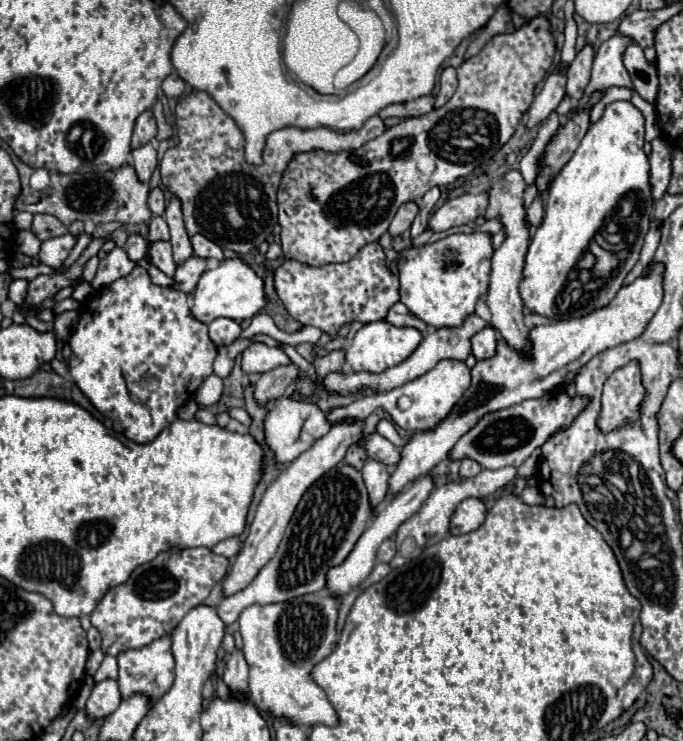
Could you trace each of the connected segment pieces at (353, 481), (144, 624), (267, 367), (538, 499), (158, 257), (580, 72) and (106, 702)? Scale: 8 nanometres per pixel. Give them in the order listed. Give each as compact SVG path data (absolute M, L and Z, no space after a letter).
M346 463L330 469L306 489L286 527L276 555L260 569L246 589L224 597L216 605L218 617L228 627L238 619L242 609L252 603L280 603L306 593L322 591L326 587L326 571L340 565L348 557L370 519L372 507L362 473Z
M208 547L172 549L160 553L154 561L134 569L130 579L112 587L92 611L92 625L102 635L102 653L118 655L124 649L138 649L152 639L172 633L182 617L200 605L212 587L226 577L230 561L212 553Z
M252 343L244 353L242 353L242 371L244 373L266 373L282 365L290 365L292 361L282 349L268 347L264 343Z
M528 485L524 491L522 491L522 501L526 503L526 505L542 505L544 503L544 495L540 493L540 489L538 487L532 487L532 485Z
M158 241L156 245L150 247L150 257L152 257L152 263L162 271L166 273L168 277L174 275L176 271L176 263L172 259L172 245L166 243L166 241Z
M586 45L576 59L570 63L568 69L568 85L566 85L566 95L570 99L580 101L584 95L584 89L590 81L590 71L592 71L592 59L594 59L594 51L590 45Z
M106 679L92 689L90 699L86 701L86 717L94 721L104 719L120 705L120 701L122 701L122 695L116 681Z

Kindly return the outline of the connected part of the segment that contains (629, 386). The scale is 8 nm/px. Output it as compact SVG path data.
M638 361L616 369L604 383L602 409L596 423L600 433L610 433L638 421L645 393Z

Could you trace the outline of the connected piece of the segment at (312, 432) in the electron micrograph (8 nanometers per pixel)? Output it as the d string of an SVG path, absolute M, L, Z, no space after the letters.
M278 399L274 407L266 415L266 441L274 449L278 463L286 465L292 463L298 455L302 455L308 447L312 447L320 437L324 437L333 424L326 419L326 413L322 413L312 401L304 399Z

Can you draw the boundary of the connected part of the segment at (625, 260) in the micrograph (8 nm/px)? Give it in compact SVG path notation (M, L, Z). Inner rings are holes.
M614 101L605 108L602 119L590 125L572 158L562 167L548 191L546 215L530 241L524 277L520 281L524 305L532 313L554 321L578 319L606 307L618 293L628 271L638 261L650 227L652 207L650 163L644 153L644 117L630 101Z

